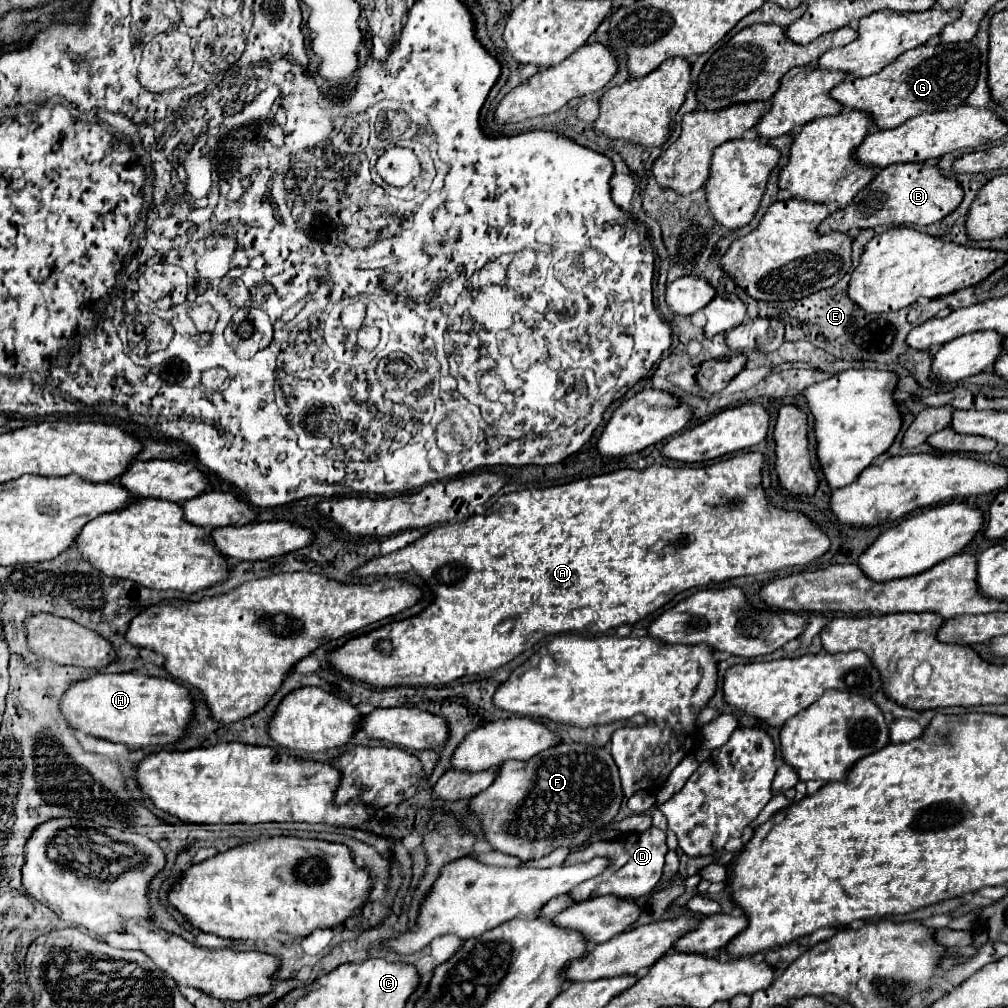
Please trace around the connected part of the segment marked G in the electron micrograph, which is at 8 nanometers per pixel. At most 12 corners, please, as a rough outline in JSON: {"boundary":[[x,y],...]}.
{"boundary":[[925,44],[831,90],[877,128],[955,110],[975,90],[979,48]]}

